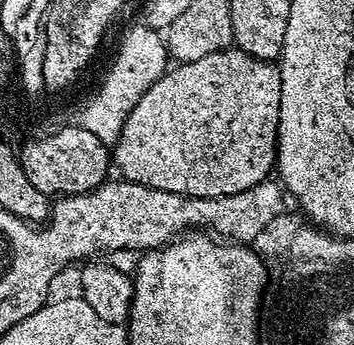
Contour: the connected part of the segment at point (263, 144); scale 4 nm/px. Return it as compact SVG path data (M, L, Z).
M231 48L212 52L212 56L203 56L200 60L183 62L167 69L165 74L148 88L128 116L118 141L112 147L112 162L119 170L121 177L128 182L144 184L148 188L160 188L160 192L176 192L193 198L219 198L232 196L236 192L244 192L256 184L267 181L271 177L278 161L278 125L280 124L280 84L282 83L281 69L275 63L265 62L259 58L248 56L243 50Z

